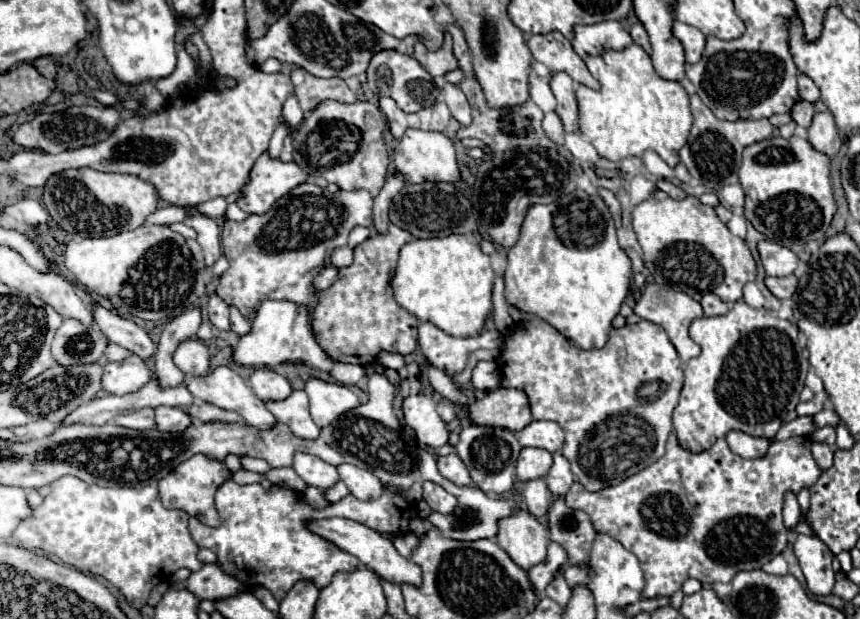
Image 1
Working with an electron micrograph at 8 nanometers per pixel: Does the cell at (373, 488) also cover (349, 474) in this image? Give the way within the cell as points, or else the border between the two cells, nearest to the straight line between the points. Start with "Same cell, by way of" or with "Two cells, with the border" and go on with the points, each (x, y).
Same cell, by way of (361, 481)

